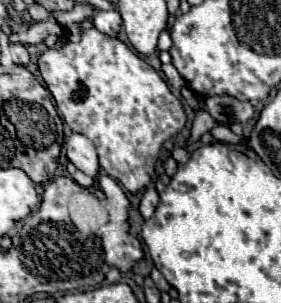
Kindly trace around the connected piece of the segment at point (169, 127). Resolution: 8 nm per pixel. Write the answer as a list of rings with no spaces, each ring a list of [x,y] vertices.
[[[95,28],[83,30],[79,42],[65,42],[61,48],[45,50],[39,56],[39,70],[49,92],[55,98],[57,110],[61,112],[65,124],[73,132],[87,136],[95,144],[101,168],[129,194],[137,194],[139,190],[151,186],[155,164],[165,152],[165,140],[175,136],[187,122],[181,100],[169,90],[159,72],[153,70],[145,60],[141,60],[119,38],[105,36]]]

